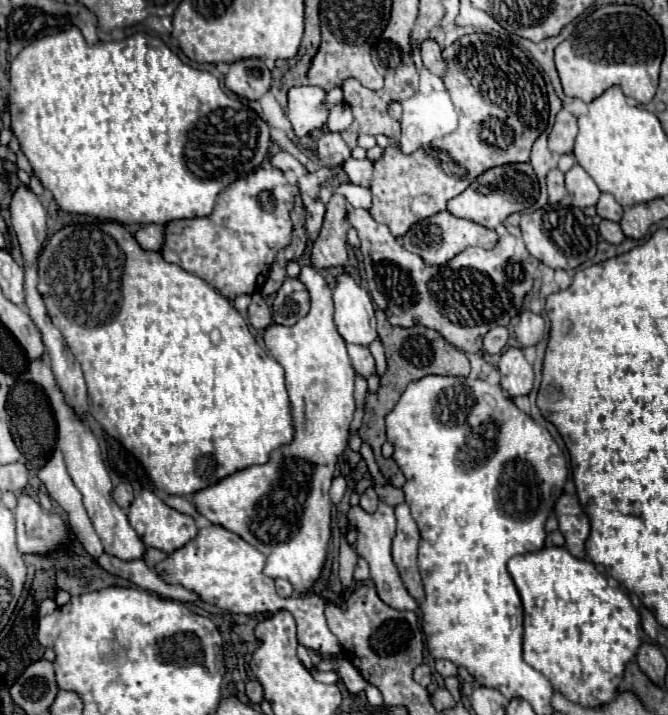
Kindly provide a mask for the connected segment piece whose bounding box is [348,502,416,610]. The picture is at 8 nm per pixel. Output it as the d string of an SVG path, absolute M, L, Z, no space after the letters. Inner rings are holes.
M380 502L374 514L364 512L360 506L354 506L348 512L348 520L356 526L356 534L358 534L358 544L356 544L356 554L362 556L368 564L370 564L370 578L376 586L376 592L380 596L382 602L390 604L392 608L402 608L402 610L416 610L416 600L408 594L406 586L402 584L398 570L392 562L392 554L390 554L390 546L392 546L392 538L394 538L394 530L396 530L396 518L394 518L394 508L390 508L388 504Z

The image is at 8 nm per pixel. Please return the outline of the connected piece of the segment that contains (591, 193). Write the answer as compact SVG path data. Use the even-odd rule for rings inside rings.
M574 164L566 172L566 190L568 190L570 198L572 198L572 204L578 206L578 208L594 206L598 202L598 196L600 196L600 190L598 190L596 182L578 164Z

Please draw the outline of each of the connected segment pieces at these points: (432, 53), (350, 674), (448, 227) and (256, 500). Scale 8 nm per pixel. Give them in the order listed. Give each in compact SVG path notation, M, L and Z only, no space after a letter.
M428 38L422 42L422 60L424 60L424 66L434 72L436 76L442 76L442 72L446 70L446 64L442 60L442 54L440 54L440 46L436 44L434 38Z
M338 656L338 660L330 660L330 658L322 658L320 664L314 666L316 670L320 672L326 672L326 670L334 670L340 674L340 678L344 680L344 686L348 688L348 692L352 694L358 694L366 688L366 680L360 676L360 672L354 668L354 664L350 664L348 658L344 656Z
M438 212L430 218L424 218L424 220L416 222L406 232L406 236L402 236L400 242L408 252L418 254L426 264L440 266L440 264L446 264L448 260L452 260L458 252L462 252L468 246L480 246L480 248L488 248L488 250L494 248L496 242L498 242L498 234L494 230L488 230L488 228L476 224L476 222L458 218L450 212Z
M302 266L298 280L310 292L310 312L292 328L272 324L264 334L266 348L286 372L286 388L294 410L294 442L274 450L266 464L240 470L196 492L192 500L204 518L236 532L266 556L266 576L286 578L296 592L308 592L320 578L326 562L333 508L328 490L338 454L346 448L346 434L356 404L354 368L346 352L346 342L332 320L332 290L312 266Z

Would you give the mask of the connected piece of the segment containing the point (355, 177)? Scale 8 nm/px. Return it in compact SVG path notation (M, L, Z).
M350 158L350 160L346 160L344 164L342 164L342 170L346 172L346 176L354 182L354 184L358 184L358 186L368 186L370 184L370 180L372 180L372 162L370 160L354 160L354 158Z

